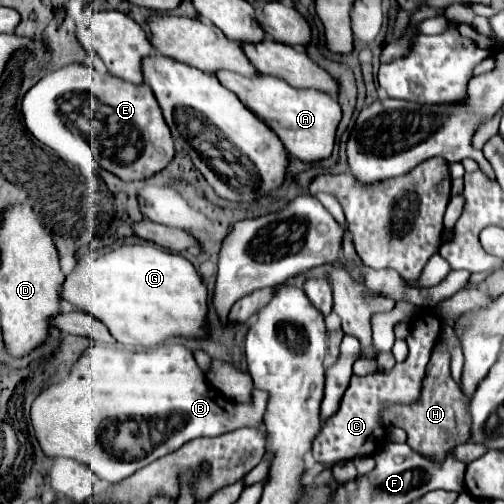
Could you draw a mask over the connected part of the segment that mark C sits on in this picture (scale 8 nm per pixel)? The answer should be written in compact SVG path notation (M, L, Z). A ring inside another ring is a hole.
M420 313L414 319L414 329L406 339L410 353L404 363L396 363L390 373L374 373L366 377L352 375L338 411L324 421L324 427L316 437L316 443L312 449L314 459L320 463L338 463L338 461L350 461L354 457L376 453L386 443L386 429L380 423L382 405L412 403L420 395L426 365L438 337L440 337L440 321L430 313Z

